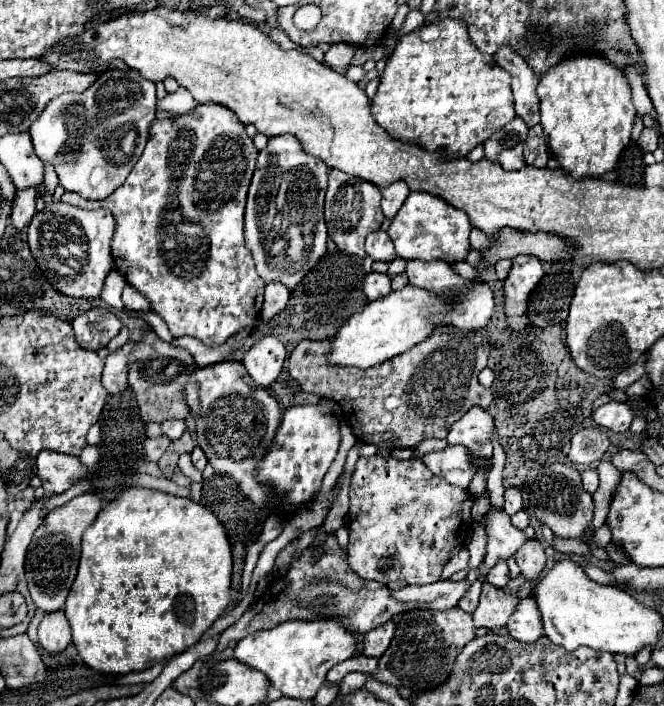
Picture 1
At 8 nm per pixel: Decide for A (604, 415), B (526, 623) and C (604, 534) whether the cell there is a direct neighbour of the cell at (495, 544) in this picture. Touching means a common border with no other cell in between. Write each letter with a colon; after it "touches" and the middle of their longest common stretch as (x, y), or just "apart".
A: apart
B: apart
C: apart

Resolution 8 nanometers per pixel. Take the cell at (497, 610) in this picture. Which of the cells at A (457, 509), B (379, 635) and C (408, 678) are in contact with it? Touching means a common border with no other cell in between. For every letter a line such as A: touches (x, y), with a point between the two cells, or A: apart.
A: apart
B: apart
C: touches (473, 621)

